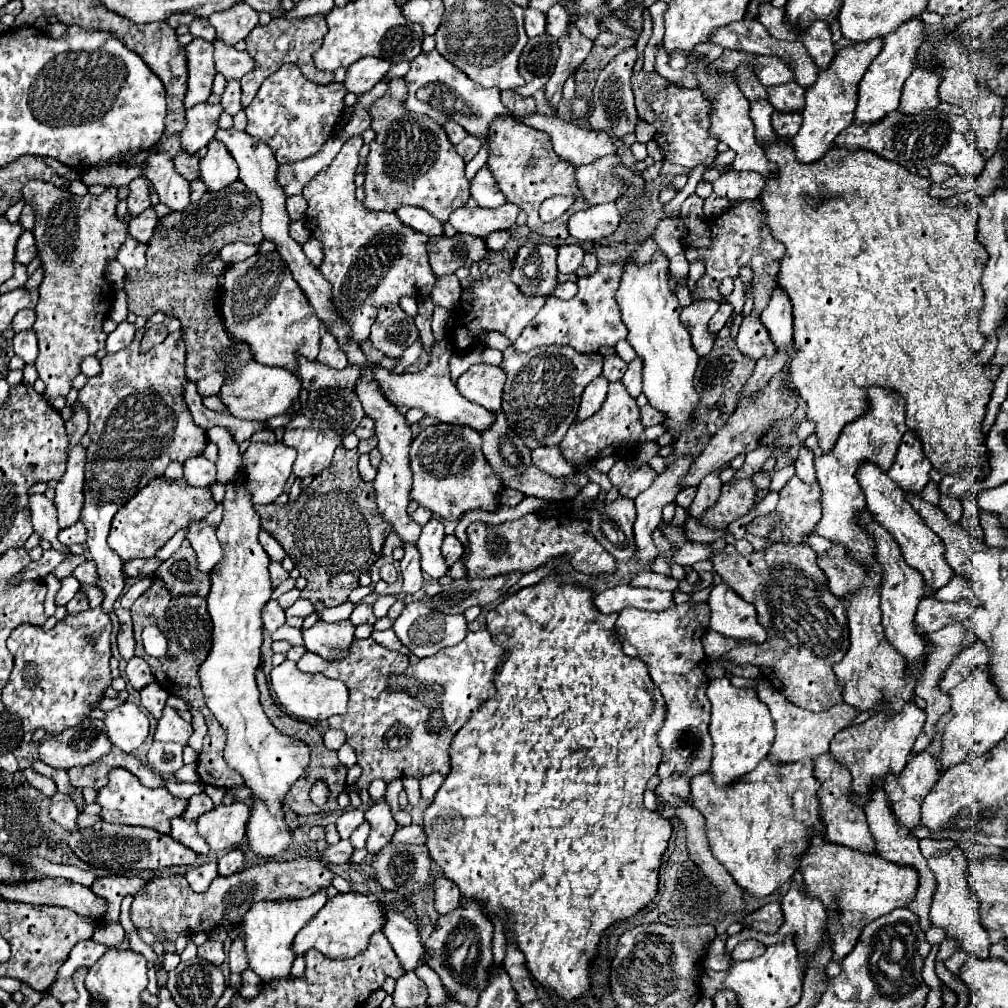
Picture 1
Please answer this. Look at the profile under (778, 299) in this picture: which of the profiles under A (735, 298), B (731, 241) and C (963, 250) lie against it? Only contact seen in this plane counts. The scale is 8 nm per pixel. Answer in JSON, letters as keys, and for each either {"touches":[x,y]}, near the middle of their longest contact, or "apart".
{"A":"apart","B":{"touches":[768,301]},"C":{"touches":[792,318]}}

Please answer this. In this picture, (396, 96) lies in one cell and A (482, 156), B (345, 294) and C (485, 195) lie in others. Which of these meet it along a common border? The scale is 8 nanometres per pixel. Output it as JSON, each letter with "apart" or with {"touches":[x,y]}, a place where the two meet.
{"A":{"touches":[465,175]},"B":{"touches":[375,210]},"C":{"touches":[469,191]}}

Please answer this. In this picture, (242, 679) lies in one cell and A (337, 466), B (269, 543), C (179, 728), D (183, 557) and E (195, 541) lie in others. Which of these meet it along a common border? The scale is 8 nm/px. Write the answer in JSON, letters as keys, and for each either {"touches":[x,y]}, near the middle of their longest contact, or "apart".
{"A":{"touches":[257,515]},"B":{"touches":[263,547]},"C":"apart","D":{"touches":[209,586]},"E":{"touches":[221,549]}}

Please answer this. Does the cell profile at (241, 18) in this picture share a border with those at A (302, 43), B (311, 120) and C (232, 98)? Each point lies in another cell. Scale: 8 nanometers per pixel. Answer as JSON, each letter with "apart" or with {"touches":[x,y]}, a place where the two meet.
{"A":{"touches":[250,31]},"B":"apart","C":"apart"}

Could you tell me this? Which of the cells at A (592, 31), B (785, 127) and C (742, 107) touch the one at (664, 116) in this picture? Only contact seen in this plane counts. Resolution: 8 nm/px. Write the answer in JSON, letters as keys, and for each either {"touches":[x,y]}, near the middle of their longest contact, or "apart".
{"A":"apart","B":"apart","C":{"touches":[709,114]}}

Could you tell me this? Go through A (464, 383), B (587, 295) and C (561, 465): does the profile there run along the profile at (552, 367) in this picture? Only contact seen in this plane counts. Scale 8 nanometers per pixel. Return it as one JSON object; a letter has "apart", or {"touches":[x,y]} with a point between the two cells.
{"A":{"touches":[503,385]},"B":{"touches":[557,345]},"C":{"touches":[544,446]}}

